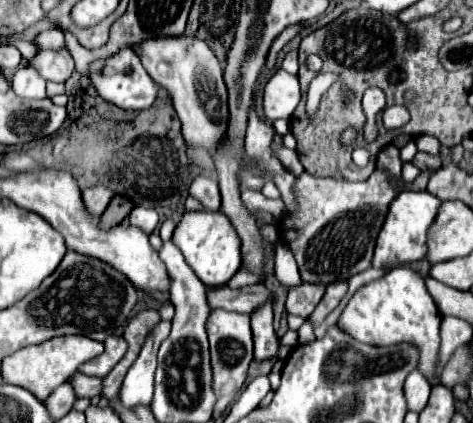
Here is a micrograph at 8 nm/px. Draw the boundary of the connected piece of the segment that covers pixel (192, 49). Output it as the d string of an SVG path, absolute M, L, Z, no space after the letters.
M156 37L142 41L142 65L148 75L168 91L174 99L174 109L182 123L182 135L192 147L204 147L208 153L220 145L226 133L228 121L228 103L226 103L226 85L222 79L222 67L214 51L206 41L198 37Z

